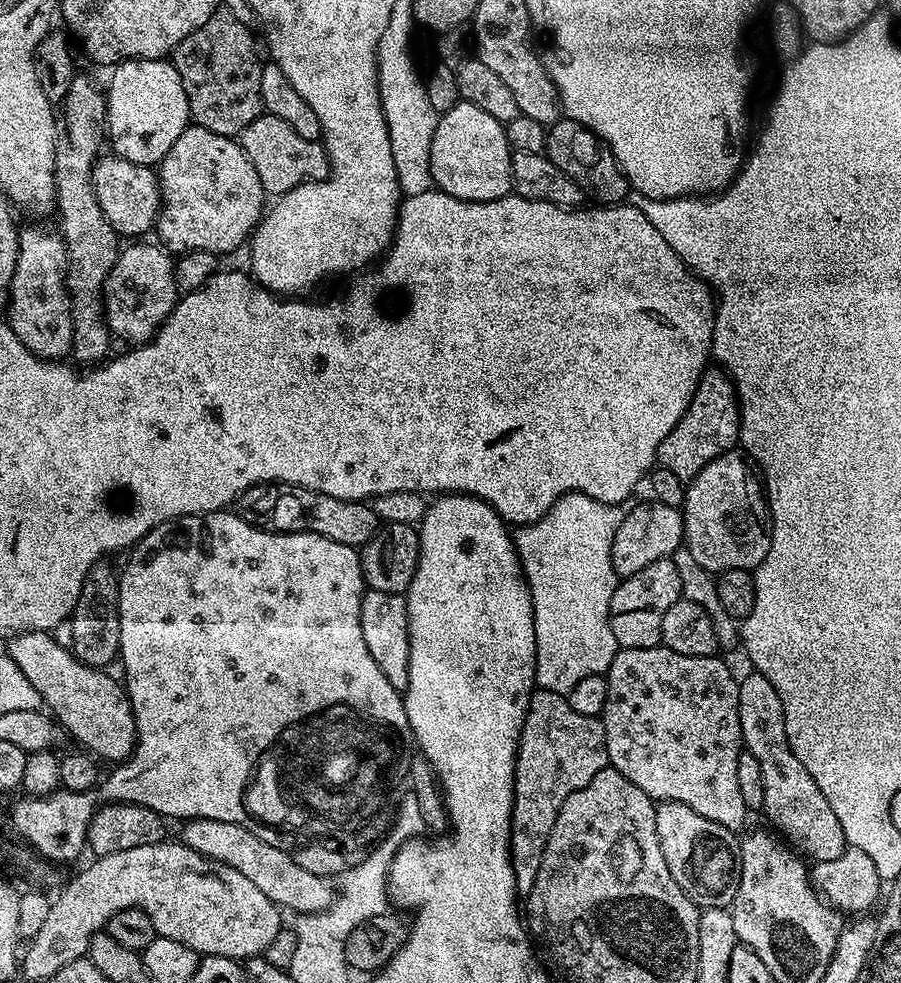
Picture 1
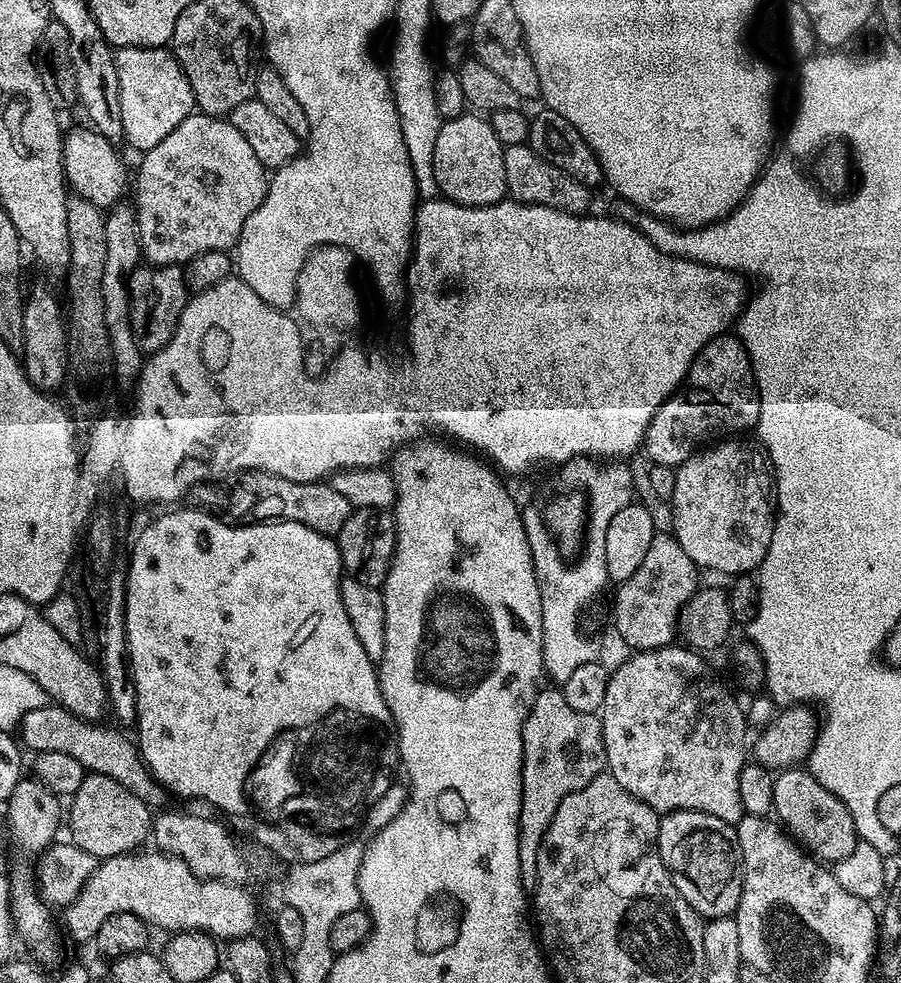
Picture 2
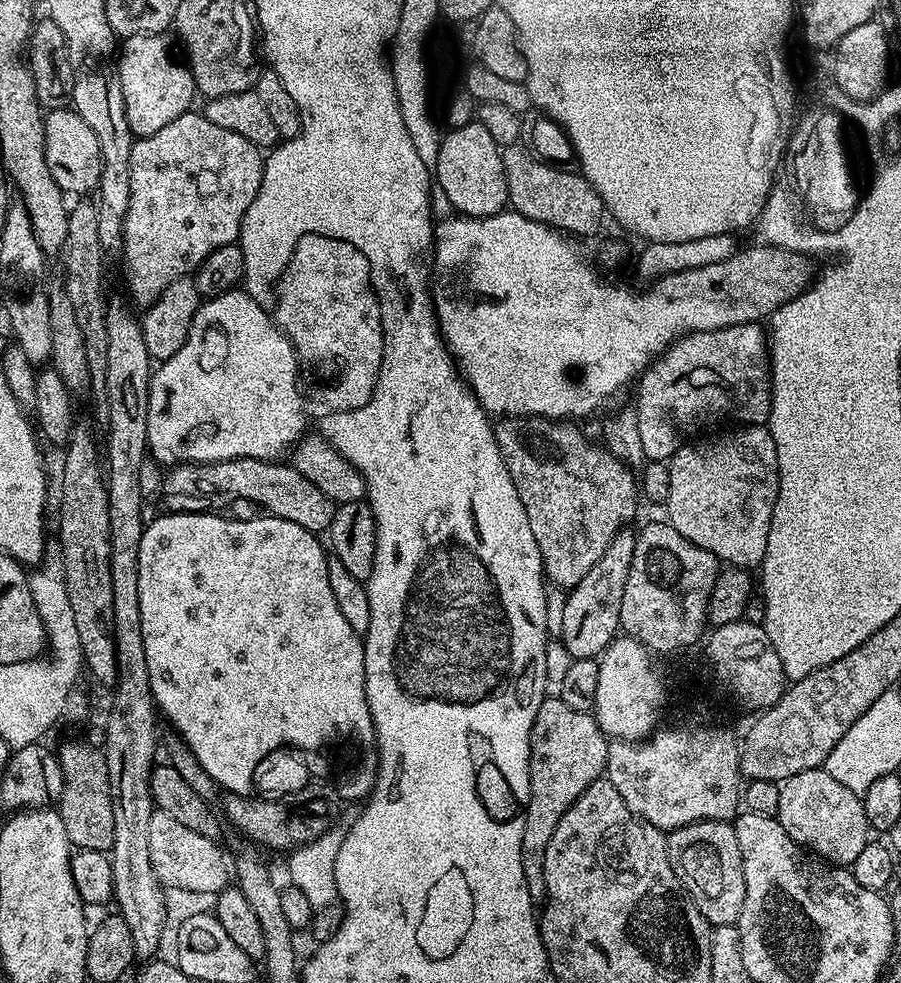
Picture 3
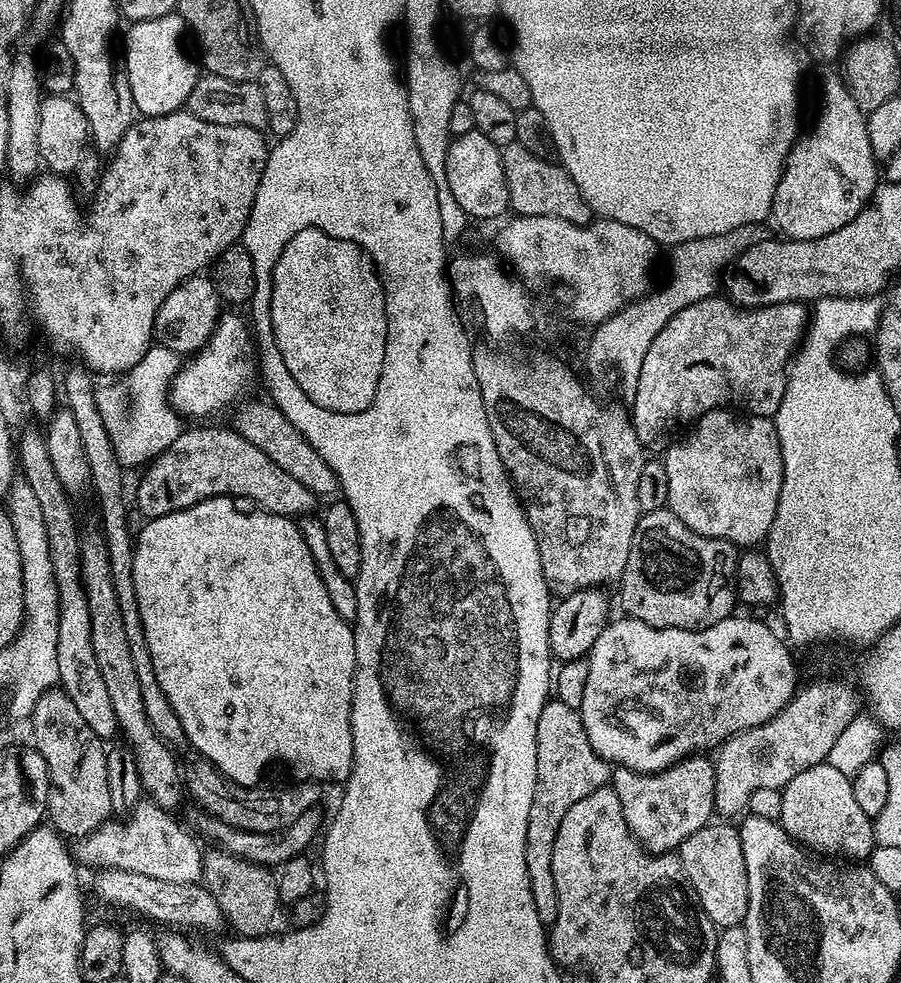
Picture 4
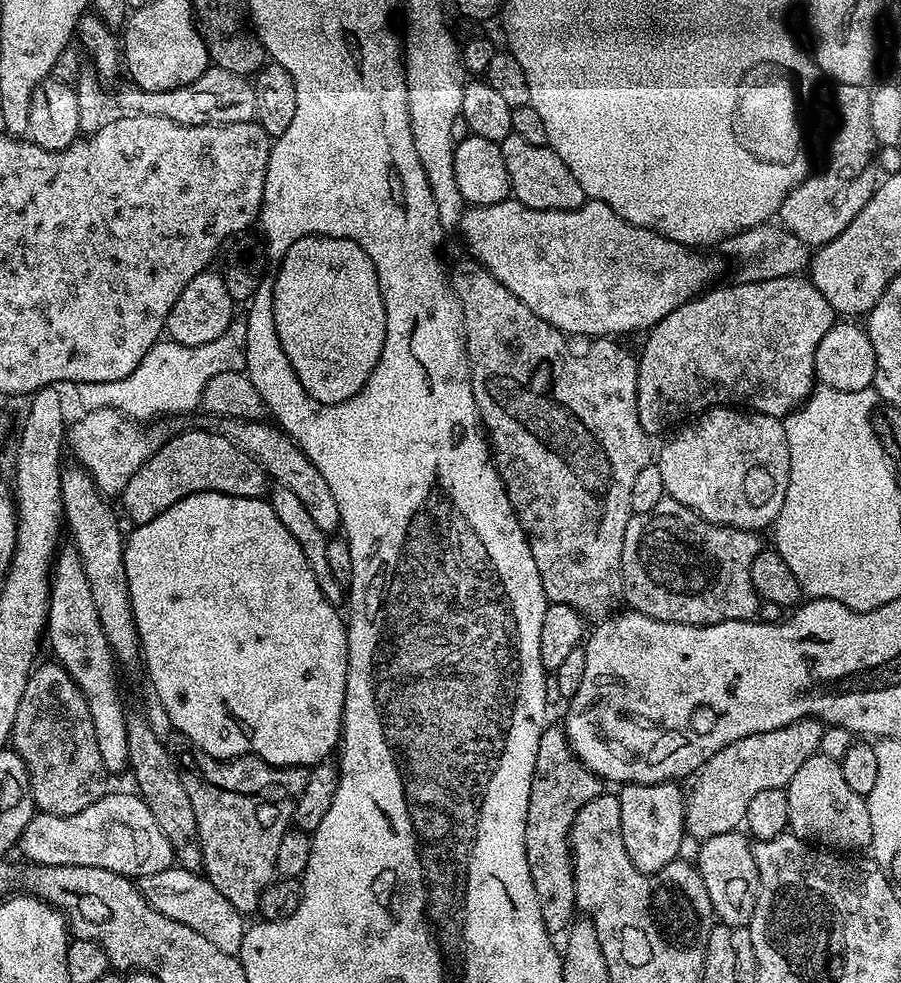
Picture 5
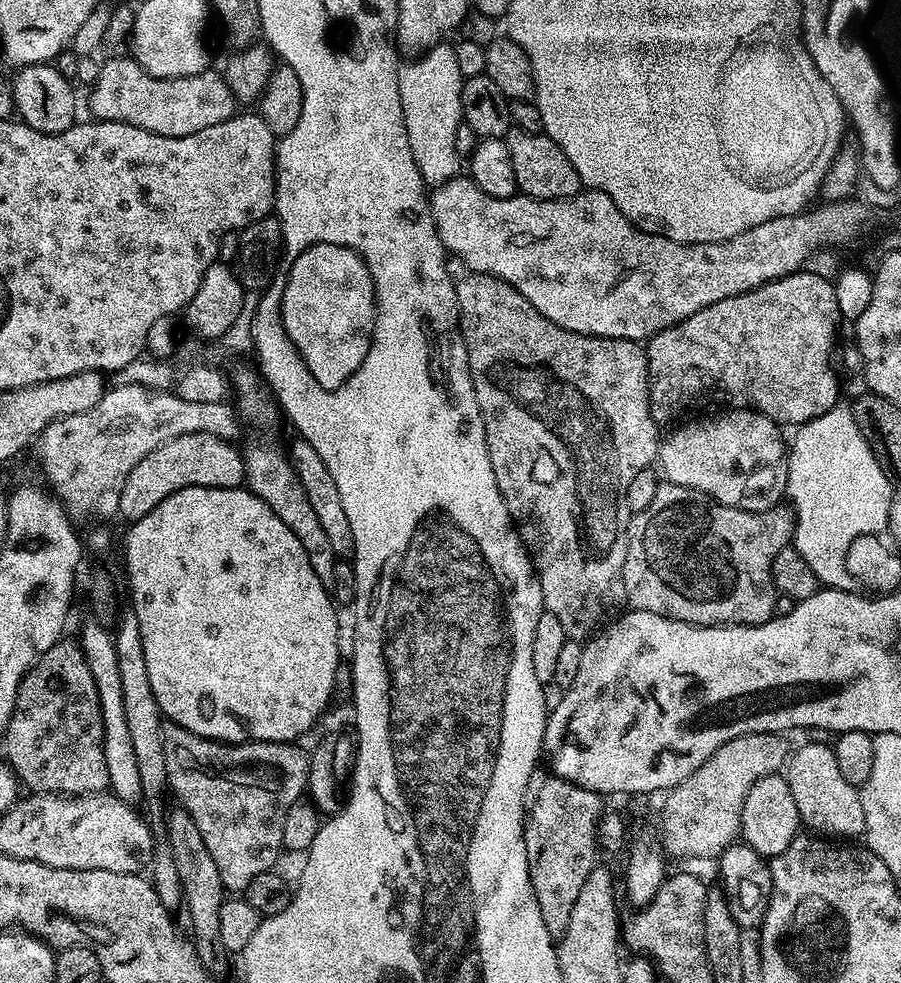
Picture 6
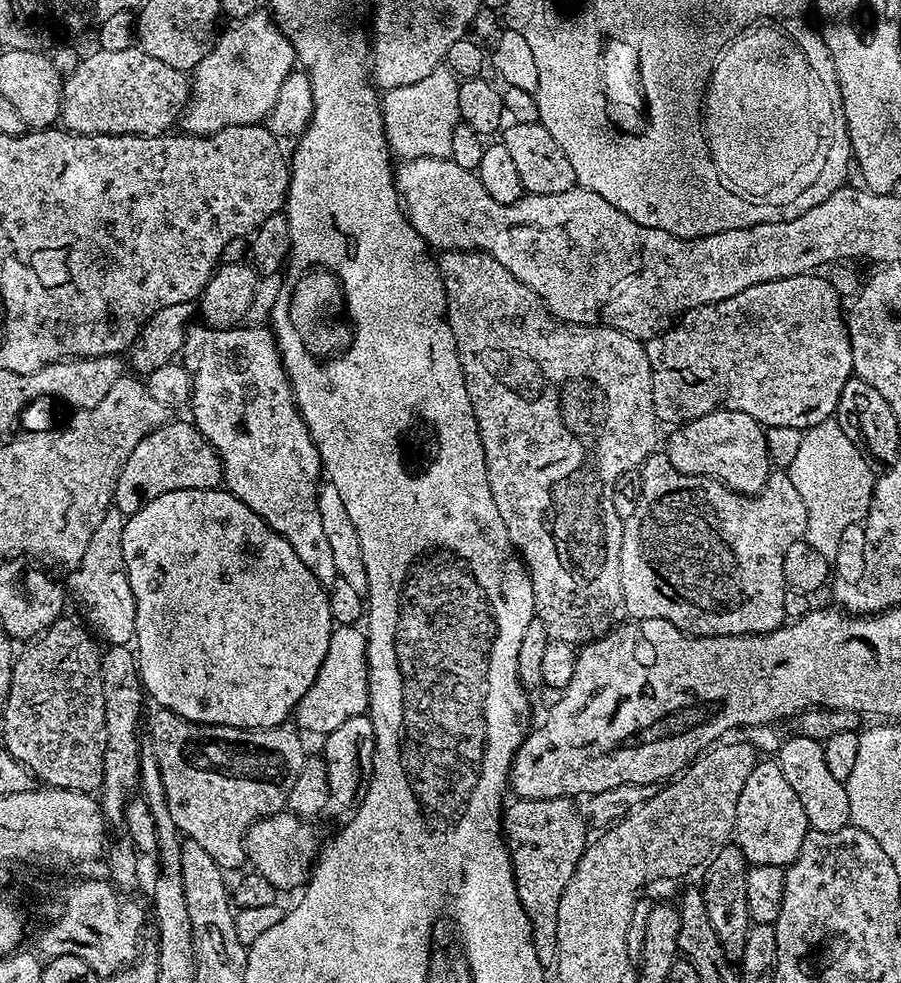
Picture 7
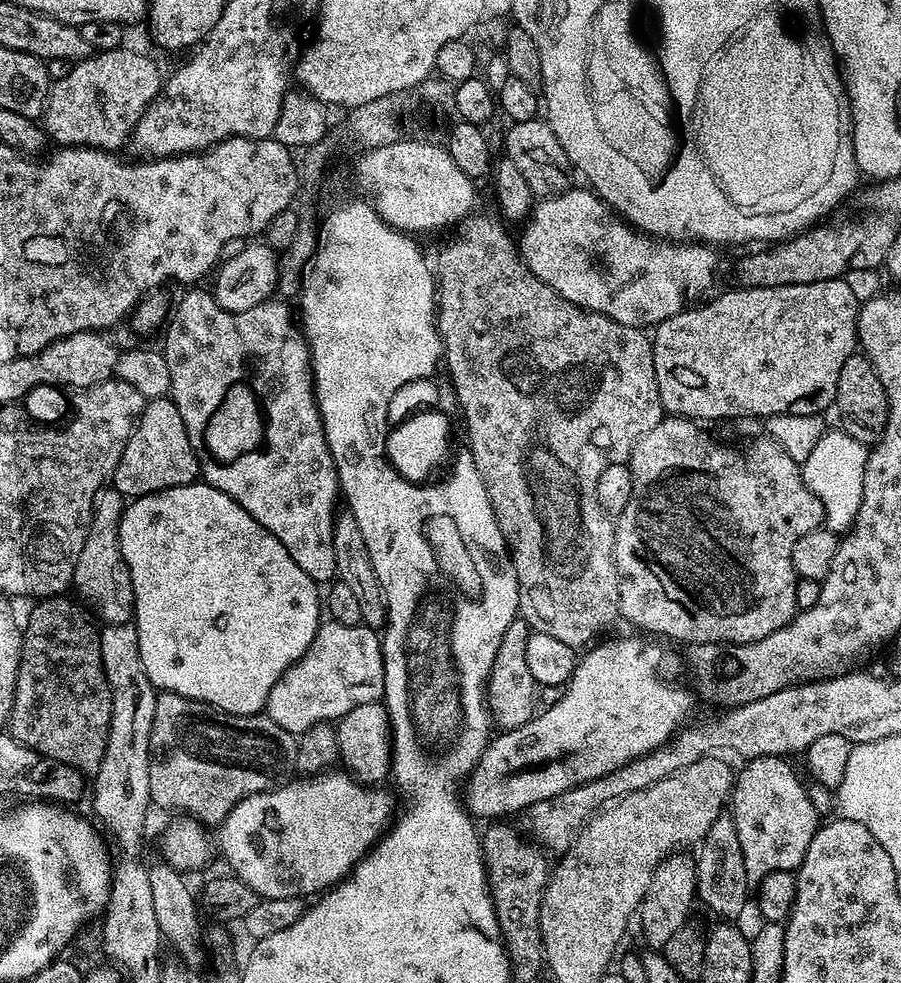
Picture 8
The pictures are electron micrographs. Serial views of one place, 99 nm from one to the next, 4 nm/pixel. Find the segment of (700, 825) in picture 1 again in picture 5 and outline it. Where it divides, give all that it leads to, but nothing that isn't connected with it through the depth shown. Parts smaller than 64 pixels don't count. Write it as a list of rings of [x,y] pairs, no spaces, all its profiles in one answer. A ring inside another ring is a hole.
[[[740,830],[714,834],[714,838],[699,845],[700,853],[694,859],[695,867],[706,886],[706,894],[710,894],[715,919],[731,929],[745,927],[754,914],[754,902],[758,902],[760,875],[758,866],[754,866],[752,846],[753,841]]]

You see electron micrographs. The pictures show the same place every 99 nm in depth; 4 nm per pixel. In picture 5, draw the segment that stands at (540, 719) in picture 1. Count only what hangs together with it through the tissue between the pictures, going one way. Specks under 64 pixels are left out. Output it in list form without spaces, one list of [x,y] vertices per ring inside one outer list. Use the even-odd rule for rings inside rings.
[[[545,727],[538,738],[538,758],[534,762],[530,806],[526,814],[526,862],[534,882],[534,894],[538,894],[542,922],[546,922],[546,930],[550,933],[563,933],[578,912],[572,847],[568,844],[576,812],[582,810],[590,798],[598,798],[605,792],[605,781],[595,776],[574,754],[563,727]]]

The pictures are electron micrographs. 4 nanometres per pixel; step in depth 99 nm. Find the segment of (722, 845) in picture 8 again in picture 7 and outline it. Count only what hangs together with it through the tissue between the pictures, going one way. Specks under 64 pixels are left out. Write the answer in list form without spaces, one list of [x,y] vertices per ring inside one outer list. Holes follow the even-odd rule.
[[[729,842],[708,861],[704,872],[704,884],[702,891],[704,893],[704,909],[708,915],[710,926],[714,926],[714,934],[718,936],[718,942],[724,947],[724,954],[729,961],[739,962],[744,953],[748,930],[752,927],[752,919],[746,906],[746,878],[748,877],[749,863],[742,854],[742,850],[736,847],[735,843]]]

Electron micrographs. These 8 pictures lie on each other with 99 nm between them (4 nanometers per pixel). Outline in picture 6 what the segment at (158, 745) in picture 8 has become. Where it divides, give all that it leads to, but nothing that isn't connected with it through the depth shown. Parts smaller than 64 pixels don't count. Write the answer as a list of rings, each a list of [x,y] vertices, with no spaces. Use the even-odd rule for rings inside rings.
[[[165,723],[162,746],[166,750],[166,774],[171,795],[176,795],[179,807],[194,818],[202,839],[222,874],[225,889],[232,894],[243,893],[258,874],[273,871],[276,859],[284,848],[282,822],[290,806],[305,795],[308,787],[308,757],[296,742],[279,744],[265,740],[248,740],[245,744],[223,744],[220,740],[207,740],[182,726]]]

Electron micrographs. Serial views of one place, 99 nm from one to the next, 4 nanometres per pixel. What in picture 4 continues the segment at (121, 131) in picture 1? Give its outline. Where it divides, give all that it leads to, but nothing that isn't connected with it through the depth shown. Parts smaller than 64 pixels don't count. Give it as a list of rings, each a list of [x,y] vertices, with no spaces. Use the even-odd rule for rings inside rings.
[[[170,11],[160,18],[137,20],[127,27],[122,63],[130,82],[133,109],[144,118],[181,111],[187,105],[190,90],[194,90],[202,75],[197,61],[193,57],[192,61],[180,45],[180,35],[186,32],[184,19],[175,11]]]

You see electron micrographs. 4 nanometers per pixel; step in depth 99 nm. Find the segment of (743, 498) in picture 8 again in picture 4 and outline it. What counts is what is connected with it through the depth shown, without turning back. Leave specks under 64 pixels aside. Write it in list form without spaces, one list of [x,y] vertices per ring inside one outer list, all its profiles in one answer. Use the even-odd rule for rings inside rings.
[[[667,506],[653,512],[645,512],[634,530],[630,558],[626,562],[624,577],[618,585],[620,604],[628,611],[625,613],[631,619],[646,622],[646,626],[691,632],[714,626],[714,622],[722,622],[726,617],[733,615],[738,608],[737,555],[737,545],[690,530],[690,526],[686,526],[686,522],[682,522],[682,518],[678,518]]]

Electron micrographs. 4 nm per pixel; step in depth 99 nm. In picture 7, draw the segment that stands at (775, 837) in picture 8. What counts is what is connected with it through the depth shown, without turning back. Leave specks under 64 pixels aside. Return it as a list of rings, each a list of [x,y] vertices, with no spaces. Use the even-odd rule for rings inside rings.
[[[761,759],[754,766],[754,770],[750,770],[750,778],[746,778],[746,786],[742,786],[742,795],[738,798],[734,833],[736,847],[742,850],[749,865],[765,864],[784,868],[798,858],[798,850],[802,850],[802,842],[809,830],[806,810],[802,810],[802,802],[798,802],[798,794],[794,794],[790,782],[786,782],[786,774],[782,774],[779,763],[772,761],[771,764],[770,761]]]

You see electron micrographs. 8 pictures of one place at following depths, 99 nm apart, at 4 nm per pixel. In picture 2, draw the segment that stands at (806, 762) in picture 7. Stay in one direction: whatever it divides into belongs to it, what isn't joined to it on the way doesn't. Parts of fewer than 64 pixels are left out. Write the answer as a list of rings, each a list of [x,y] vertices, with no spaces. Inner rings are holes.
[[[800,766],[783,769],[776,776],[774,782],[774,816],[799,847],[807,850],[821,862],[835,862],[846,858],[846,854],[850,854],[858,842],[854,818],[850,818],[850,810],[846,810],[843,802],[834,794],[830,794],[830,790],[826,790],[826,786],[822,786],[816,781],[811,772]]]

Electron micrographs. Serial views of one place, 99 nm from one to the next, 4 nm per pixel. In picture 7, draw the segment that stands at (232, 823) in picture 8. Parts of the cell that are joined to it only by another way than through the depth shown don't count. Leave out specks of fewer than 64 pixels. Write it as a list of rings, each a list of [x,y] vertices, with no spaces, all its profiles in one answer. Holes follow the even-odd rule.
[[[285,810],[257,820],[248,832],[246,860],[255,872],[278,890],[307,885],[318,859],[316,832],[307,819],[292,815]]]

